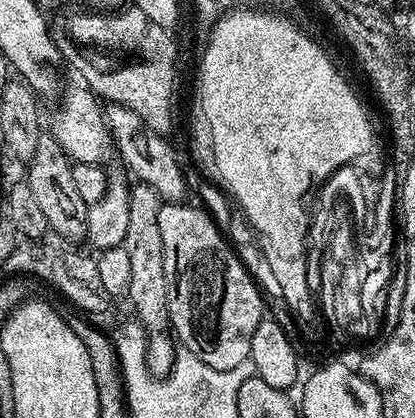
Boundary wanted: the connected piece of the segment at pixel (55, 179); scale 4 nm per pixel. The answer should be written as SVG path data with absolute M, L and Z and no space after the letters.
M43 133L38 137L36 153L28 160L30 167L24 176L24 182L30 189L32 201L37 201L44 213L49 230L63 235L66 239L83 239L88 235L86 212L88 205L84 197L76 190L76 181L72 178L72 160L66 150L59 145L53 134Z

